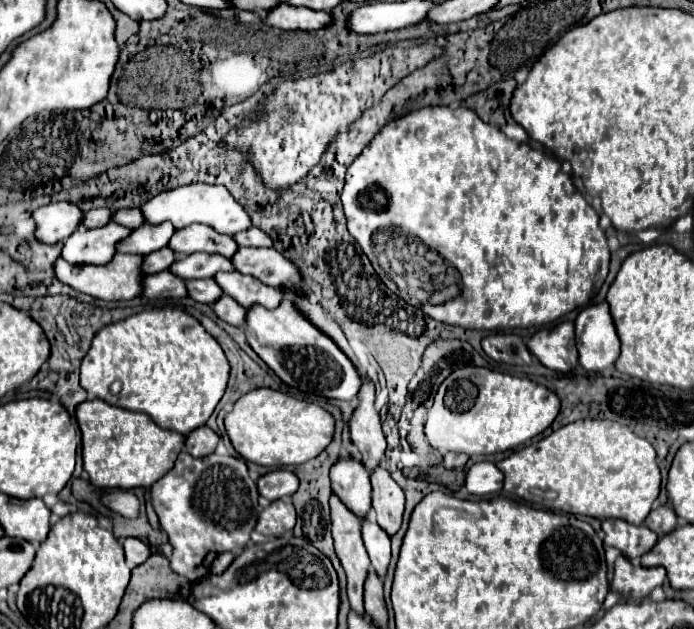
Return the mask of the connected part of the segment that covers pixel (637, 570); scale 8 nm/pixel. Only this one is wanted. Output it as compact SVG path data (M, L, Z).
M626 556L616 558L612 588L618 590L622 596L630 594L634 598L644 598L656 586L662 586L664 580L666 580L666 570L662 566L644 568L644 566L634 566L630 560L626 560Z

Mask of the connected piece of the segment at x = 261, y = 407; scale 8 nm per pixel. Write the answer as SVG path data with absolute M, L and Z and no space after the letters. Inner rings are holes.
M258 388L242 396L224 418L226 434L236 452L260 466L284 468L304 464L318 456L334 438L334 418L324 408L296 400L270 388Z

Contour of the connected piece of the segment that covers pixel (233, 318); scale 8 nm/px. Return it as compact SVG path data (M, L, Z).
M226 294L214 304L214 312L220 320L224 320L232 326L242 326L246 322L246 308L242 308L234 298L230 298Z

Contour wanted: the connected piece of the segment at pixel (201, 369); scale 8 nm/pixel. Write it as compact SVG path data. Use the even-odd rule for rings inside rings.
M172 308L138 312L134 316L104 326L94 336L92 346L84 356L80 368L80 386L90 396L96 396L104 402L110 402L126 410L146 412L154 422L158 422L160 428L174 430L184 436L190 434L194 428L206 424L216 404L224 396L228 378L230 378L230 364L222 348L218 348L218 342L202 328L202 324L196 318L192 318L184 310L172 310ZM114 380L122 382L122 392L118 396L112 396L108 392L108 386Z

